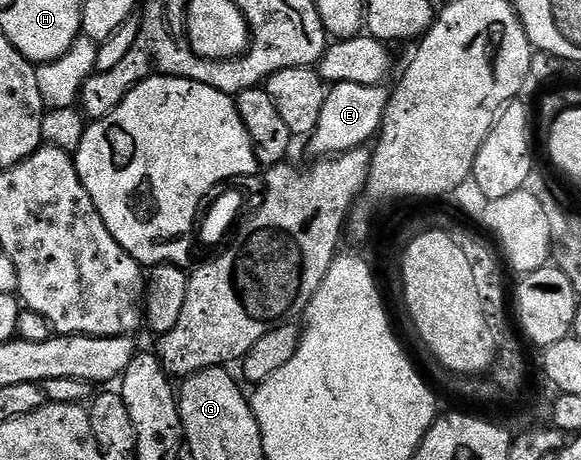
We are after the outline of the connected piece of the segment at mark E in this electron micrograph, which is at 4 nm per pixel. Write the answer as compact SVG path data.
M350 83L332 84L325 93L323 113L319 113L319 125L315 125L312 135L307 139L310 153L317 155L313 157L344 155L351 149L366 146L381 130L390 94L390 88L385 85L364 87Z

